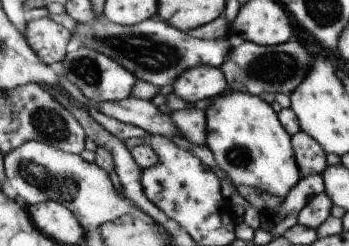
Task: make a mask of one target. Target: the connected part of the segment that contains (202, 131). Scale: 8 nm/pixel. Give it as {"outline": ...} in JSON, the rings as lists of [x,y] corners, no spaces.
{"outline":[[[204,105],[191,109],[172,111],[174,125],[180,129],[182,137],[194,145],[205,145],[208,133],[208,117]]]}

